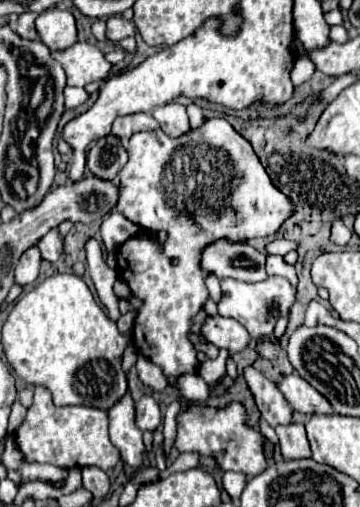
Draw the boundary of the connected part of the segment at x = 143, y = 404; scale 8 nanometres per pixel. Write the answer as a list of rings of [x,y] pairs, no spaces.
[[[144,394],[136,402],[136,426],[142,432],[144,430],[156,430],[160,420],[162,420],[162,414],[160,414],[160,408],[158,408],[156,400],[152,398],[152,394]]]

